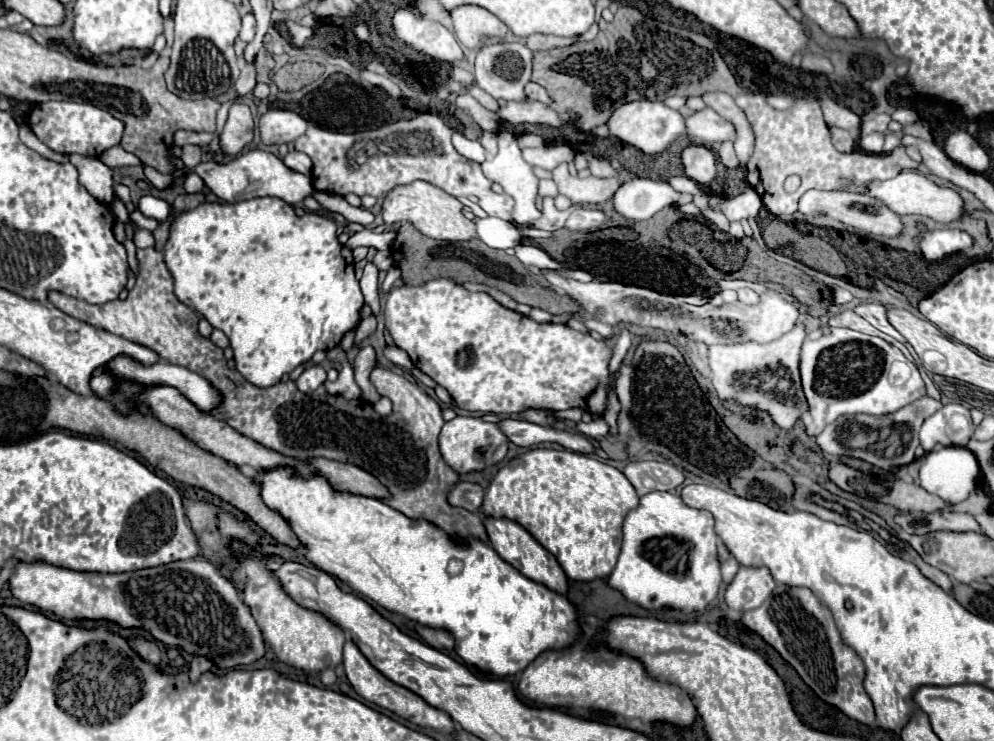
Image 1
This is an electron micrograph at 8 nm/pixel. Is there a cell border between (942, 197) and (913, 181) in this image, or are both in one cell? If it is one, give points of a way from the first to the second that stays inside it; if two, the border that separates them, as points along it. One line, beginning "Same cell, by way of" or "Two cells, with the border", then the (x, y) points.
Same cell, by way of (928, 189)

